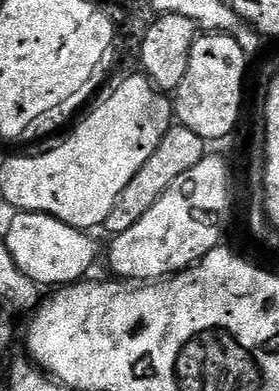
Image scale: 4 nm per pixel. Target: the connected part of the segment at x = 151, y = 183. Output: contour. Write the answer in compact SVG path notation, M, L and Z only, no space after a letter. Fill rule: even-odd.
M172 124L165 132L165 136L161 136L157 152L153 152L153 156L145 160L141 172L137 172L137 176L133 176L133 180L125 184L125 190L121 192L121 196L117 196L117 202L113 204L113 212L109 212L109 216L103 221L102 229L108 230L108 235L111 236L129 232L129 228L133 228L133 224L137 224L137 220L141 220L141 216L145 216L145 212L149 212L149 208L153 208L153 204L157 204L157 200L165 196L165 188L169 188L169 184L177 180L177 176L189 172L189 168L201 164L201 160L207 157L208 153L208 143L204 142L201 136L197 136L197 132Z

